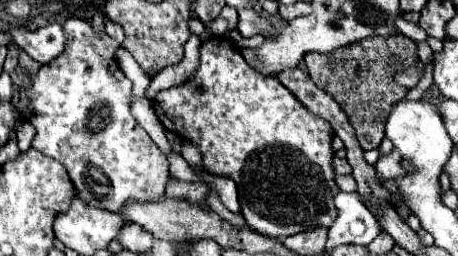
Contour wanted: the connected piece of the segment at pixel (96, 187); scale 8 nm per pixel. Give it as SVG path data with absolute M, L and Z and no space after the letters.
M69 18L63 24L63 32L67 38L65 50L53 62L41 66L37 72L29 72L21 64L17 66L17 72L31 80L27 86L29 104L21 112L21 120L31 122L37 130L33 148L65 166L77 196L87 206L121 212L127 202L159 200L169 178L169 162L131 114L131 80L125 78L115 58L119 42L105 32L95 32L89 22L79 18Z

